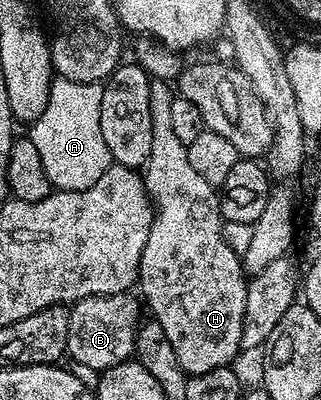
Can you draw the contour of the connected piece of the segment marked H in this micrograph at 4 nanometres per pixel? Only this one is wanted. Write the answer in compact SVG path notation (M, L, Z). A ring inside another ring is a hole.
M152 78L149 85L149 111L153 117L153 145L149 149L149 157L145 164L143 176L144 182L147 184L147 194L150 195L155 208L155 220L149 229L149 241L145 241L145 249L141 253L137 287L138 290L143 290L141 299L145 304L146 310L148 307L151 310L150 314L161 325L161 329L165 329L165 337L169 337L169 342L173 345L173 353L177 353L177 357L181 361L181 369L186 371L188 376L192 376L209 373L209 369L221 369L234 364L236 362L234 359L241 355L241 329L245 325L245 297L247 296L249 279L243 270L242 258L229 245L229 241L225 241L223 236L225 220L219 208L219 191L213 185L209 185L209 181L205 181L205 177L199 176L197 169L193 169L193 165L189 165L187 144L181 141L181 137L177 137L177 133L173 129L172 110L175 98L177 98L176 92L168 80Z

